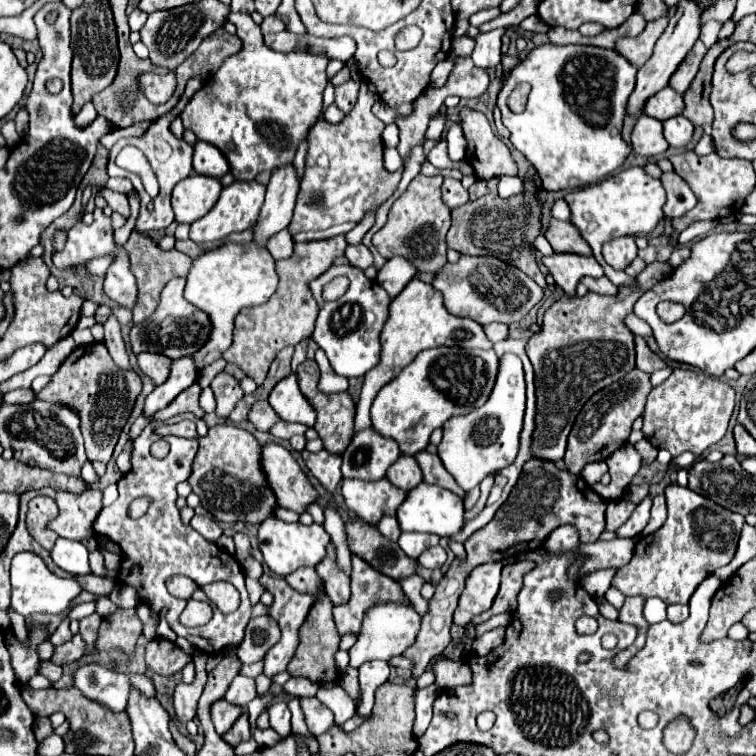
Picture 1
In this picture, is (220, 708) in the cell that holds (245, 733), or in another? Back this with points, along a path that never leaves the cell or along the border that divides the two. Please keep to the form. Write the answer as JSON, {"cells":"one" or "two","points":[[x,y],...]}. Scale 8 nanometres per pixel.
{"cells":"two","points":[[222,735],[225,735],[231,729],[235,720],[245,710]]}

